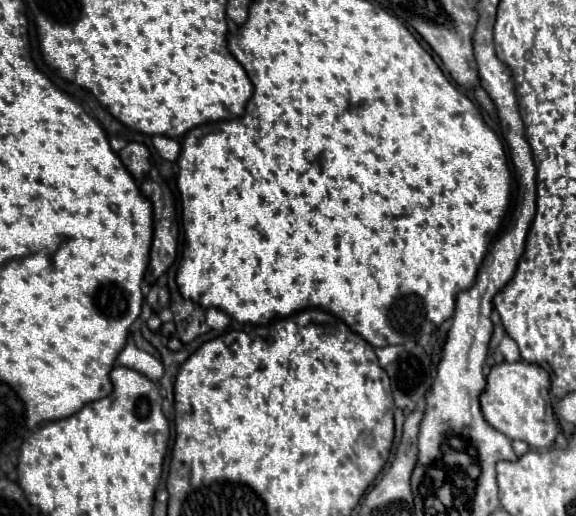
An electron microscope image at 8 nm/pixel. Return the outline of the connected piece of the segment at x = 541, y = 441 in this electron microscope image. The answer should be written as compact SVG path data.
M502 362L490 370L486 390L480 396L486 422L508 436L510 440L524 440L534 450L546 450L554 444L560 426L554 420L550 398L550 374L530 362Z

